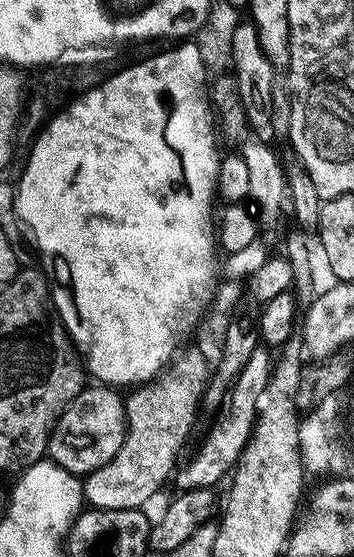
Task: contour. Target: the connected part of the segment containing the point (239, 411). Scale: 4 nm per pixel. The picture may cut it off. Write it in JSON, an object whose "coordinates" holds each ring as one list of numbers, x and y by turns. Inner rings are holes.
{"coordinates":[[259,345,252,353,252,357,248,357,248,365,244,365,244,369,238,374,238,380,234,382,224,400,224,406,221,408,223,411,219,413,218,420,211,425,210,432,203,437,198,452,186,464,183,462,177,468,179,492,213,488,213,483,218,483,225,475,227,478,231,474,250,439,250,434,254,431,254,421,257,417,256,401,268,385,272,372,270,354,272,351,269,346]]}

